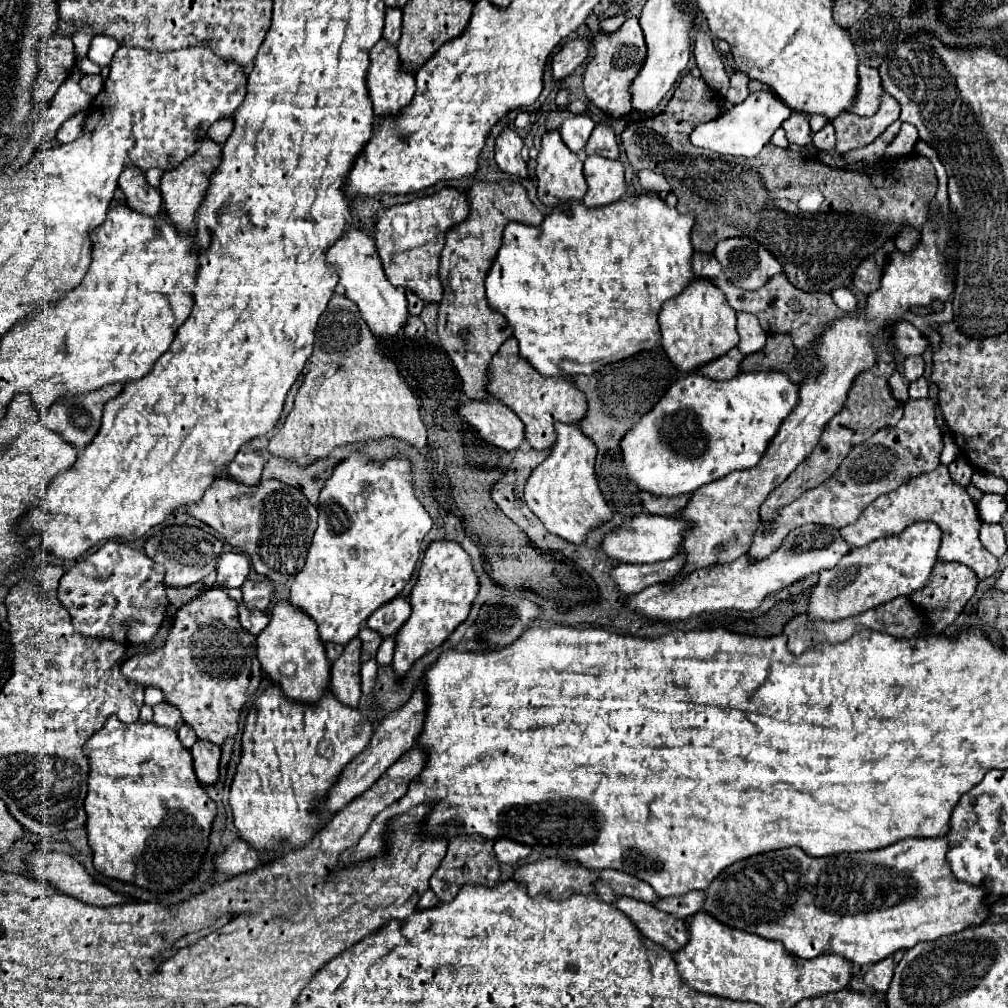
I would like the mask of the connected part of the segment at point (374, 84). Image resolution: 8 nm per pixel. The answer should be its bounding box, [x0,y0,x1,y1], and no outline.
[367,39,415,117]

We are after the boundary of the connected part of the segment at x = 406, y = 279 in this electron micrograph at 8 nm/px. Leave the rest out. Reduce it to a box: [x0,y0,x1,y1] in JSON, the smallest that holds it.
[375,187,469,303]

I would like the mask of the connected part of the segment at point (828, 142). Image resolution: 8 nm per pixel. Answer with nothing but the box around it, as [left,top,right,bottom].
[813,125,835,151]

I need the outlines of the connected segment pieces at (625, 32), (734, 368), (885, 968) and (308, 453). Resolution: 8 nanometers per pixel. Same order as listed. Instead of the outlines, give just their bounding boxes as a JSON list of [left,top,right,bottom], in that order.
[[583,17,645,119],[697,349,743,381],[865,957,895,993],[267,295,431,467]]

